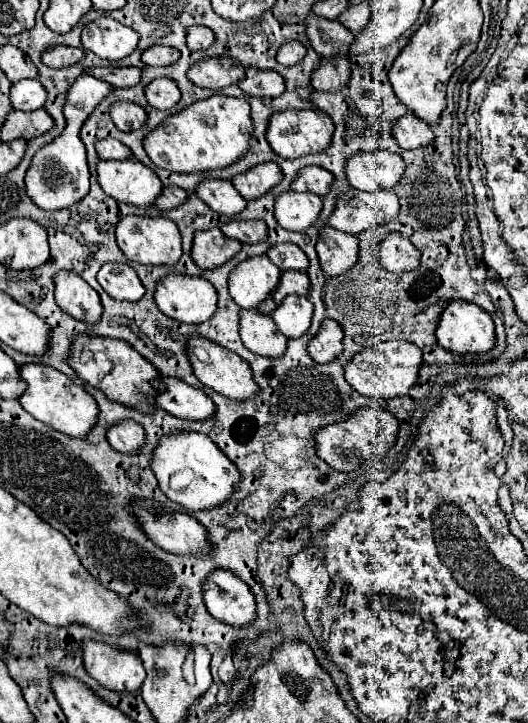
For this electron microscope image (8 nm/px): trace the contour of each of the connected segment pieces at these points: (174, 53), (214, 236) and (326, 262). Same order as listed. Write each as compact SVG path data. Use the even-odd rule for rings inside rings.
M151 46L141 56L143 64L147 64L147 66L169 66L169 64L177 62L177 58L179 58L179 50L167 48L167 46Z
M219 228L211 230L199 230L193 238L193 248L191 248L191 258L195 264L203 270L217 268L225 264L233 254L241 250L241 242L227 238Z
M325 226L319 230L321 238L317 242L317 254L321 268L327 276L339 276L357 262L359 240L341 230Z

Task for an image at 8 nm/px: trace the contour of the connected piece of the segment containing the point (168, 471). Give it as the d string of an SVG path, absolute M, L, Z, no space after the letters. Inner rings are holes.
M183 430L159 438L153 450L151 470L157 478L159 490L169 500L189 510L209 510L211 506L223 504L233 494L235 484L241 480L239 470L209 436Z

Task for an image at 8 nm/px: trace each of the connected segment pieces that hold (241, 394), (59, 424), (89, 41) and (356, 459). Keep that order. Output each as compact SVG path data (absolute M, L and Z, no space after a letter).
M199 334L189 338L187 342L187 358L193 366L193 372L195 376L209 388L217 390L219 394L225 394L229 398L235 398L235 400L243 400L243 398L251 398L259 392L259 386L253 382L253 374L251 374L251 368L249 364L239 356L239 354L233 354L231 350L223 348L223 346L217 346L215 342L207 342L207 338L201 338Z
M23 364L23 366L19 366L19 374L21 374L21 380L27 384L25 394L21 394L19 402L31 416L35 416L43 424L49 424L55 430L65 432L73 438L75 436L83 438L95 426L97 404L95 404L93 396L87 394L83 390L83 386L75 384L69 376L65 376L63 372L59 372L51 366L45 366L45 364Z
M109 16L97 18L95 22L87 24L85 30L81 32L83 48L111 62L129 56L137 48L137 42L139 34L133 28L119 24Z
M363 406L351 418L345 418L341 422L335 422L317 430L315 450L317 450L317 456L325 460L329 466L333 466L335 470L351 472L355 470L355 466L359 466L361 460L369 460L371 456L377 456L377 454L379 456L387 454L387 450L397 440L397 430L399 430L399 422L385 408Z

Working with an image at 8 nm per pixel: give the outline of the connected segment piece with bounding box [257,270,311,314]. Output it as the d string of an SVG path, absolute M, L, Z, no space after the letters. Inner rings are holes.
M285 270L281 274L281 282L277 284L277 290L273 290L273 294L269 294L269 298L265 302L261 302L261 306L257 306L257 310L261 314L269 314L271 312L269 306L279 306L281 300L289 294L307 294L309 286L311 286L311 282L305 272Z

